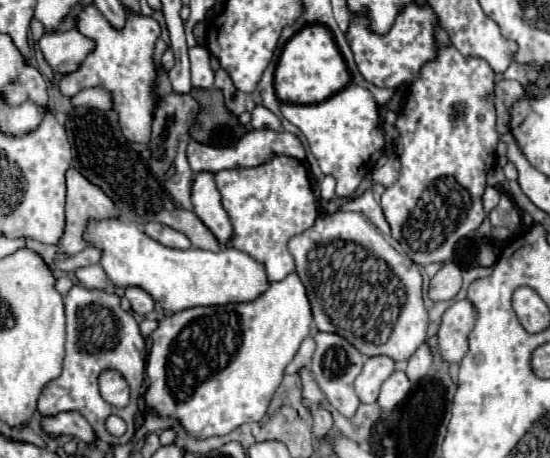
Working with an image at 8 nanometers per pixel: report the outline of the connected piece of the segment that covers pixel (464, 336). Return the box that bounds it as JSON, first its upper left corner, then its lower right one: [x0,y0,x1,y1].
[438,300,476,362]

